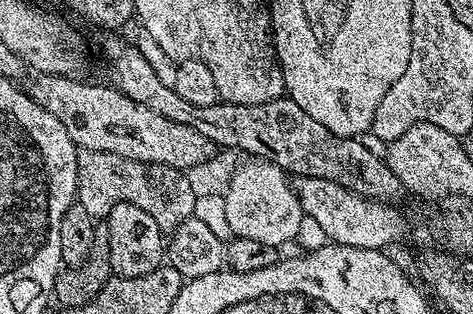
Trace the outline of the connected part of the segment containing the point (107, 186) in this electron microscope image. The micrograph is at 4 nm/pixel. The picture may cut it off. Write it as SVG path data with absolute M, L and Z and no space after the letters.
M79 149L76 159L76 175L78 176L77 204L82 205L84 211L88 211L88 215L92 215L95 219L105 219L112 211L112 207L116 207L116 203L132 203L148 211L148 215L156 219L156 223L163 231L173 231L177 225L184 223L184 219L194 216L199 194L196 190L194 191L193 183L186 178L189 176L183 170L173 169L167 165L148 165L144 161L128 159L124 155L112 155L108 151Z

